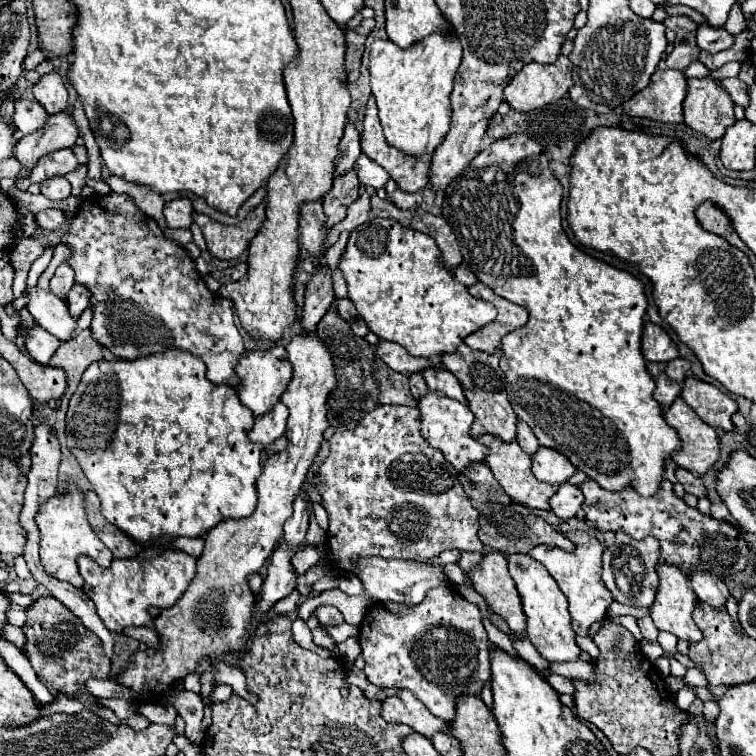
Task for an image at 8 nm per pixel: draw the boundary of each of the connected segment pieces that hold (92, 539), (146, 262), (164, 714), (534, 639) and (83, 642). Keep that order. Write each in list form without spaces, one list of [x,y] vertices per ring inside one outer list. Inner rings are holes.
[[[68,478],[66,486],[68,486],[66,494],[52,496],[50,502],[40,504],[40,510],[36,514],[36,524],[40,530],[40,562],[42,562],[46,574],[68,582],[74,588],[80,588],[80,574],[78,574],[78,566],[76,566],[76,558],[80,554],[94,558],[104,568],[110,566],[114,556],[90,528],[90,522],[88,522],[86,510],[84,510],[86,490],[82,490],[74,478]]]
[[[110,192],[84,198],[62,242],[72,250],[72,256],[66,258],[66,262],[74,268],[74,282],[86,286],[90,292],[88,306],[94,308],[90,332],[94,334],[96,342],[124,360],[136,360],[142,356],[164,352],[168,348],[172,350],[174,346],[190,350],[204,360],[208,368],[208,380],[212,384],[226,384],[232,388],[240,384],[234,366],[244,352],[244,344],[240,332],[234,326],[232,300],[212,294],[206,288],[188,252],[180,244],[168,240],[158,228],[156,220],[146,216],[130,196]]]
[[[138,704],[136,705],[136,712],[144,715],[151,723],[168,724],[174,726],[176,720],[176,710],[173,706],[166,704]]]
[[[510,554],[508,556],[508,570],[514,578],[516,590],[522,600],[522,612],[526,616],[526,634],[532,646],[546,658],[554,662],[566,662],[566,660],[578,660],[580,648],[574,642],[574,630],[570,626],[570,614],[566,606],[566,598],[556,586],[554,578],[546,572],[546,568],[540,566],[534,558],[528,554]]]
[[[44,596],[38,598],[26,610],[26,614],[28,622],[24,632],[28,642],[24,654],[42,682],[64,694],[78,694],[86,690],[84,682],[88,678],[110,678],[110,658],[102,650],[100,638],[90,632],[62,602],[58,602],[54,596]]]

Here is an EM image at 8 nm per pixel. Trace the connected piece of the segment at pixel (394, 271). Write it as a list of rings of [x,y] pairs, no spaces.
[[[372,218],[352,230],[338,266],[348,286],[348,298],[354,302],[368,328],[380,340],[402,344],[414,356],[430,358],[456,350],[468,334],[480,330],[496,318],[494,306],[486,300],[474,298],[466,286],[462,286],[444,266],[442,256],[438,256],[434,238],[424,232],[406,228],[392,218]]]

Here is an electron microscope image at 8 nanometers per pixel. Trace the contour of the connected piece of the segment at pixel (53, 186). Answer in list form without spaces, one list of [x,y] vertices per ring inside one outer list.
[[[64,176],[50,178],[50,182],[40,184],[40,192],[50,200],[66,200],[70,196],[70,182]]]

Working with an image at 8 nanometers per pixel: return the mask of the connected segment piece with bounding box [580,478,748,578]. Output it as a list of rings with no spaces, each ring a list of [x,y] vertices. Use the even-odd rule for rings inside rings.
[[[666,478],[658,486],[656,494],[648,498],[640,496],[632,486],[626,486],[620,492],[606,492],[594,480],[582,482],[580,490],[584,494],[582,510],[594,528],[602,532],[624,530],[636,540],[646,536],[658,538],[662,546],[662,558],[686,574],[690,570],[706,570],[718,578],[724,578],[730,572],[740,572],[746,568],[748,546],[738,530],[728,522],[704,516],[696,508],[686,506],[684,500],[672,492],[672,484]]]

